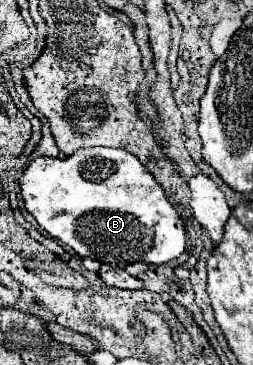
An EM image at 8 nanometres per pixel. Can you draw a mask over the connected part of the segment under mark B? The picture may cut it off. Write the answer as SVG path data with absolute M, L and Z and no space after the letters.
M92 147L78 149L70 157L36 157L20 177L20 193L26 211L36 223L54 239L66 243L78 257L90 257L100 263L126 267L140 261L162 265L184 253L186 233L184 223L172 203L166 199L162 187L146 171L146 167L124 149Z

